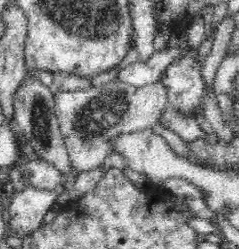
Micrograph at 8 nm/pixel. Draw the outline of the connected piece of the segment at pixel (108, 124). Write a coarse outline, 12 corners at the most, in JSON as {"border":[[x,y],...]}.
{"border":[[162,81],[56,91],[70,166],[102,166],[116,135],[151,131]]}

